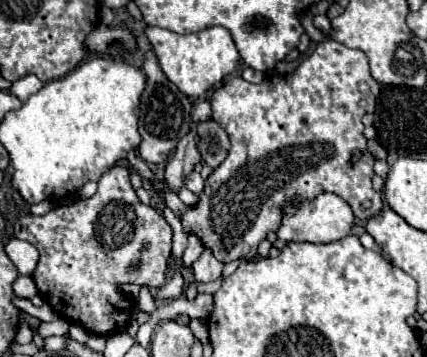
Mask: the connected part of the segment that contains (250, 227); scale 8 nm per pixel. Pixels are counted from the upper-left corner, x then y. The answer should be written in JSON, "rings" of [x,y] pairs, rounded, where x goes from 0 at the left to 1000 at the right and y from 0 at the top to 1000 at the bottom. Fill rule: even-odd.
{"rings":[[[780,109],[752,115],[686,204],[630,210],[607,238],[578,232],[564,216],[532,216],[494,266],[494,311],[499,333],[532,367],[541,417],[532,445],[480,501],[461,580],[438,580],[419,608],[429,647],[438,658],[461,658],[475,692],[489,692],[499,714],[532,742],[555,725],[593,725],[607,681],[658,636],[667,580],[714,557],[738,557],[752,541],[794,546],[827,585],[836,613],[883,602],[897,563],[869,524],[878,445],[859,423],[845,328],[878,311],[888,249],[888,232],[864,204],[855,148],[817,137]],[[836,417],[850,423],[850,440],[836,462],[817,462],[822,429]]]}

